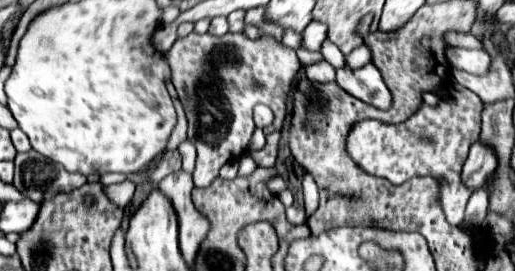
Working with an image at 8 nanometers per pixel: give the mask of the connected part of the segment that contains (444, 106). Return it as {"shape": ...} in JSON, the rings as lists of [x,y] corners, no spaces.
{"shape":[[[463,86],[447,90],[449,100],[439,100],[437,106],[421,104],[419,110],[401,124],[383,124],[379,120],[357,122],[347,136],[347,154],[367,174],[403,184],[415,176],[431,176],[439,184],[439,204],[449,224],[459,226],[465,218],[465,206],[473,194],[463,180],[461,170],[467,160],[471,144],[481,134],[481,106],[483,102]]]}

